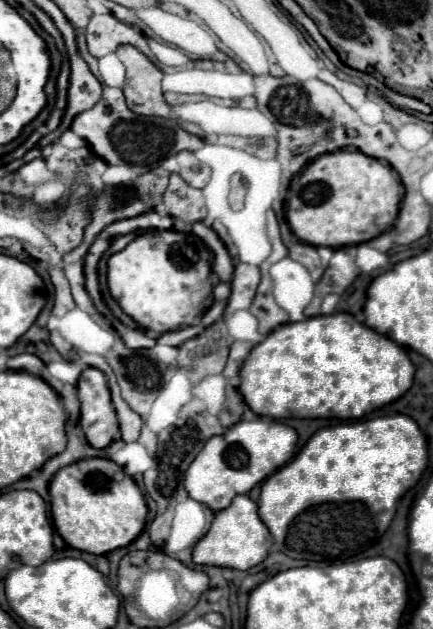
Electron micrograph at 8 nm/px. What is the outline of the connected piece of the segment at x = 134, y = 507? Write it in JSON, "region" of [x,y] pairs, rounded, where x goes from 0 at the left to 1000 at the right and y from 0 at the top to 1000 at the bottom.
{"region":[[[187,730],[127,752],[113,768],[118,822],[132,847],[173,873],[242,882],[293,870],[335,835],[339,803],[312,765],[256,730]]]}

